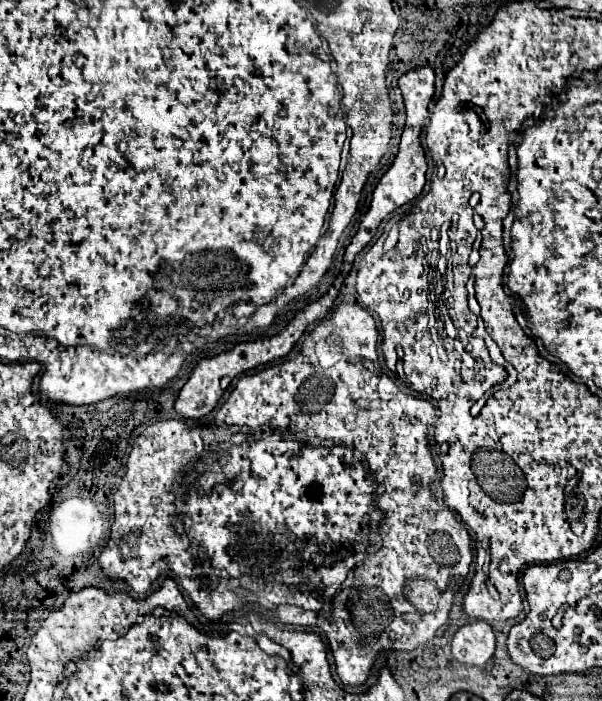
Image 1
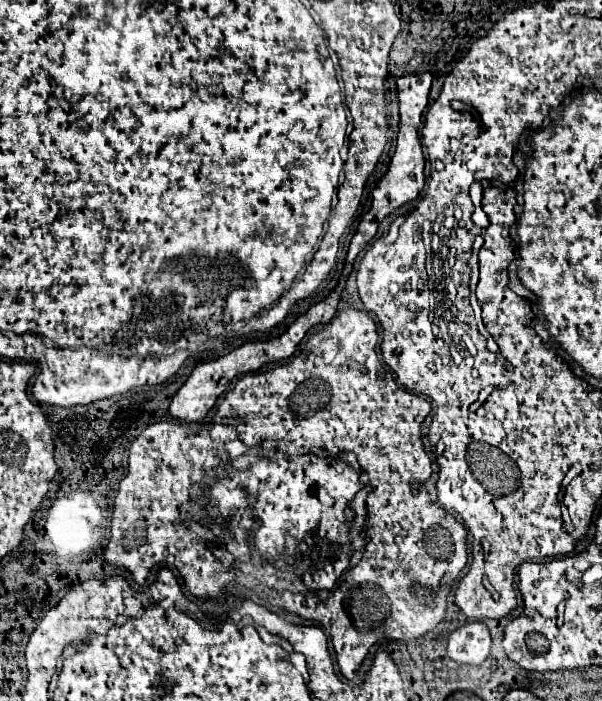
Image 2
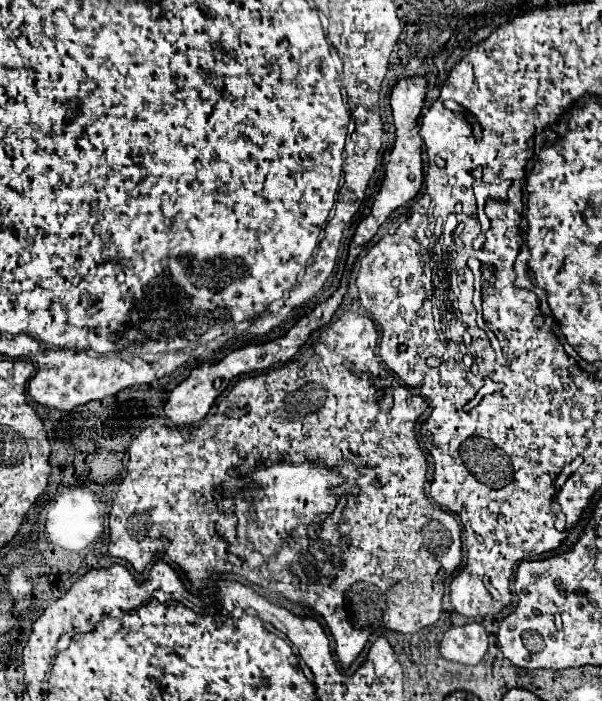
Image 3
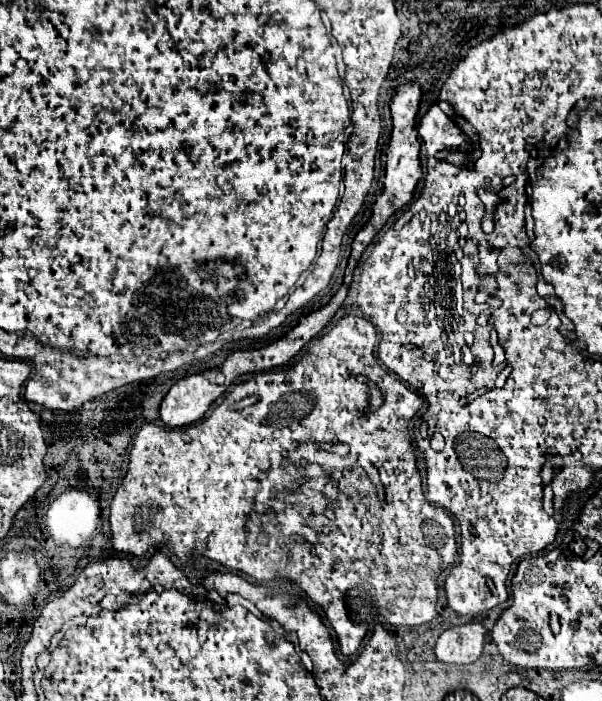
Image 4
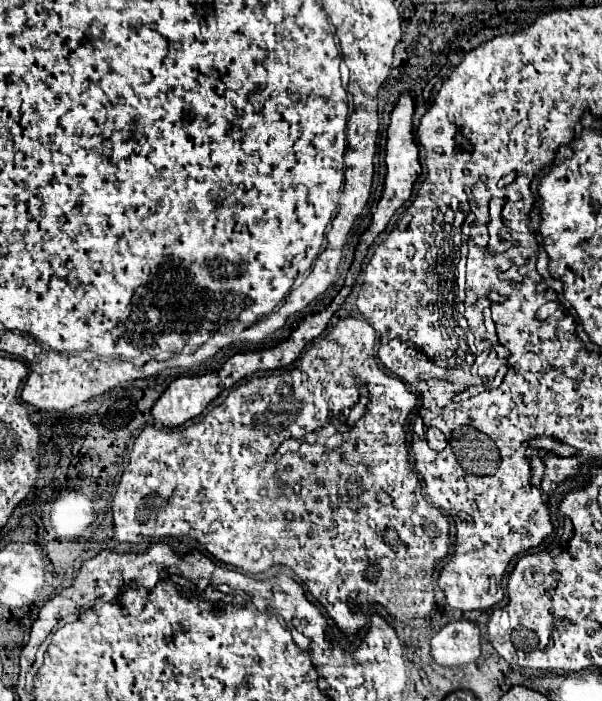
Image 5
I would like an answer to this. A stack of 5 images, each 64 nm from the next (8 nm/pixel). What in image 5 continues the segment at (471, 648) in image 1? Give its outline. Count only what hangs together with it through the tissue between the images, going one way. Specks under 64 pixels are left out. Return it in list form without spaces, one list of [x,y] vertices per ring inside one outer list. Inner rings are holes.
[[[456,620],[430,640],[432,660],[440,666],[462,666],[480,656],[480,628],[472,620]]]

